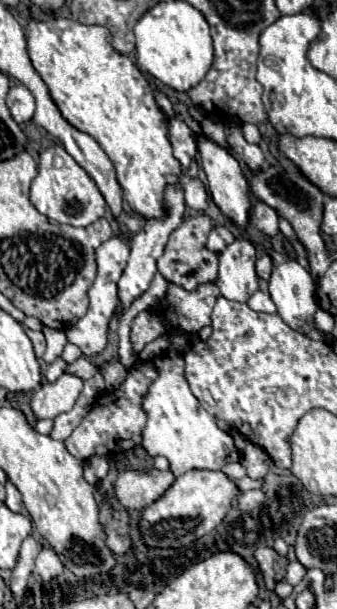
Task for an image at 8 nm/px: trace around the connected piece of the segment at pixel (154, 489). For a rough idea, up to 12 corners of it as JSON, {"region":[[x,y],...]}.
{"region":[[127,469],[115,499],[129,511],[153,505],[175,481],[171,471]]}

